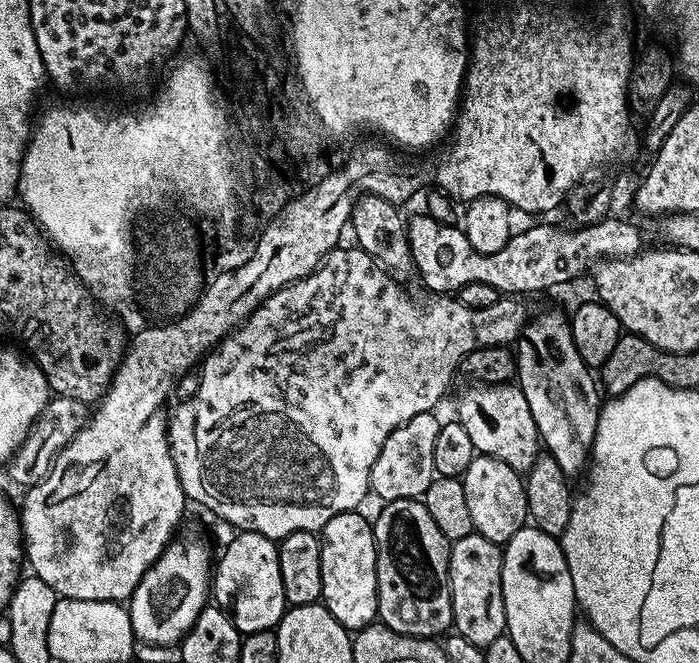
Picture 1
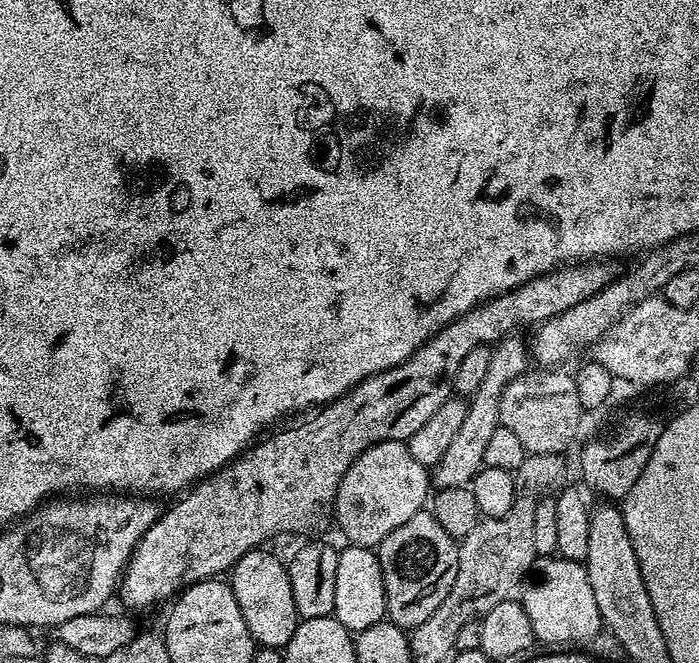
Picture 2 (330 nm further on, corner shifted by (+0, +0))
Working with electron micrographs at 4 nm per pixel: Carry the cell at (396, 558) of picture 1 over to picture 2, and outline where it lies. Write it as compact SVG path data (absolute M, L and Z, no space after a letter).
M421 510L402 522L398 530L390 530L378 545L382 566L382 582L386 594L386 616L391 623L405 630L422 626L438 606L450 594L454 578L458 574L458 542L432 516L431 511Z

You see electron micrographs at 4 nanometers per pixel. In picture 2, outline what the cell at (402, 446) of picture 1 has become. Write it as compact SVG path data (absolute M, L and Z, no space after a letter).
M387 440L381 444L373 444L346 470L346 474L340 480L336 491L334 505L334 524L340 527L340 532L345 536L349 545L357 548L375 549L390 534L390 530L398 530L402 522L414 518L429 503L430 472L422 462L410 454L407 443L402 440Z

